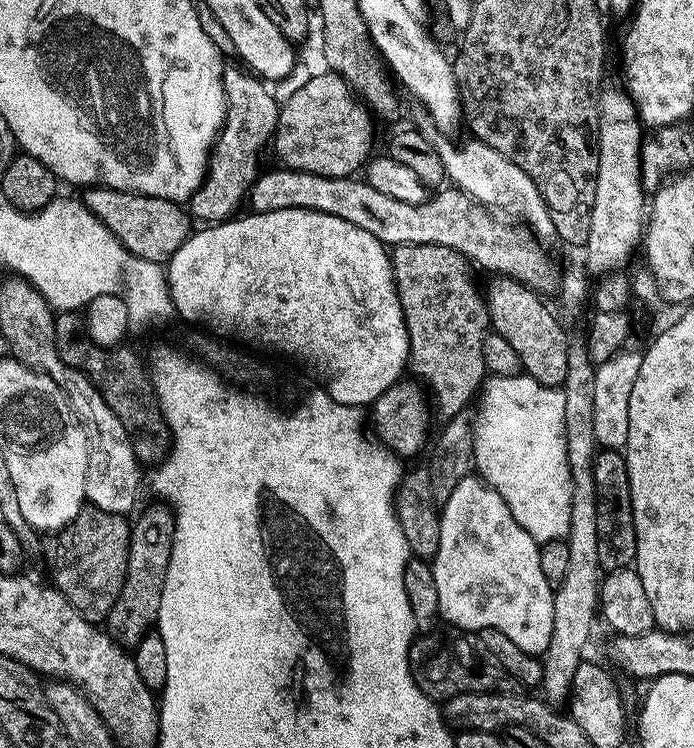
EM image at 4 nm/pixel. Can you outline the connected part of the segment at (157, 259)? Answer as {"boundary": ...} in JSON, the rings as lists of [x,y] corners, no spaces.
{"boundary":[[[92,186],[82,196],[82,202],[136,257],[155,264],[166,264],[182,242],[186,242],[194,224],[189,213],[177,201],[143,196],[140,192],[123,192],[117,188]]]}

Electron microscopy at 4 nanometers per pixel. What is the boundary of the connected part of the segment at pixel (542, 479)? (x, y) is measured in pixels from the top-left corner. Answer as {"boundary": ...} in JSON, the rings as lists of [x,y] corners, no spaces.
{"boundary":[[[527,374],[519,376],[489,375],[482,384],[482,391],[479,393],[478,402],[479,398],[480,405],[476,408],[476,420],[474,416],[474,419],[471,421],[472,459],[476,461],[474,466],[475,471],[479,473],[480,479],[486,481],[498,494],[502,494],[502,502],[506,502],[506,506],[510,507],[510,514],[514,514],[514,522],[523,524],[526,534],[530,534],[530,538],[534,538],[537,544],[548,544],[551,540],[564,540],[568,535],[568,527],[570,526],[570,520],[568,519],[568,505],[570,503],[568,473],[570,472],[570,466],[566,458],[565,398],[563,391],[560,388],[542,386],[537,380],[527,376]]]}

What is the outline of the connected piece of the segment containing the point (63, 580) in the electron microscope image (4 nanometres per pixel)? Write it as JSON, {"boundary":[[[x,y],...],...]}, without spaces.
{"boundary":[[[91,506],[81,508],[79,514],[59,532],[47,537],[44,560],[52,571],[51,583],[91,624],[107,621],[110,610],[122,590],[126,578],[130,550],[129,521],[113,512]]]}

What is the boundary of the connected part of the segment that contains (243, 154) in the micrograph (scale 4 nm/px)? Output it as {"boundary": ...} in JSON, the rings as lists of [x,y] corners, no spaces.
{"boundary":[[[228,66],[224,69],[224,127],[220,129],[216,143],[212,145],[212,153],[208,155],[203,182],[186,201],[191,219],[196,222],[204,220],[200,222],[208,226],[223,224],[241,211],[248,191],[252,189],[252,183],[262,171],[260,155],[263,154],[264,147],[269,147],[272,137],[275,136],[276,123],[280,117],[280,105],[276,104],[272,97],[269,85],[251,71],[240,68]]]}

